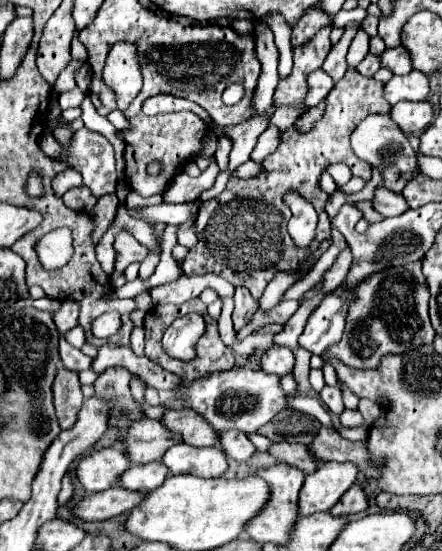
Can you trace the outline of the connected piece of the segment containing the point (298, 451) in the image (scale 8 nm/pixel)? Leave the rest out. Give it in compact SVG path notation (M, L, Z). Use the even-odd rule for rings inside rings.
M272 443L268 447L268 453L278 459L278 461L284 461L304 473L314 473L314 469L318 467L316 459L308 453L308 447L306 445L292 445L292 443Z

